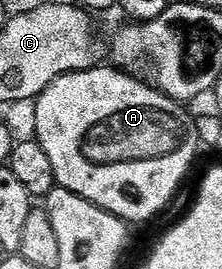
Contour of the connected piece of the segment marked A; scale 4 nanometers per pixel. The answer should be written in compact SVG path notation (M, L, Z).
M98 67L95 69L85 69L81 73L68 73L59 79L55 79L47 88L41 92L41 96L36 98L35 106L37 110L33 113L33 125L37 128L35 140L47 151L47 159L51 159L51 167L55 170L55 179L60 188L71 191L83 199L87 199L92 205L97 205L101 209L106 209L108 213L114 213L126 223L132 221L149 221L156 213L161 213L169 205L169 200L177 193L177 188L181 185L181 180L189 173L189 168L193 165L193 160L197 157L199 142L197 137L196 120L194 114L189 114L184 104L180 101L173 101L162 93L160 89L136 76L130 75L116 67Z

